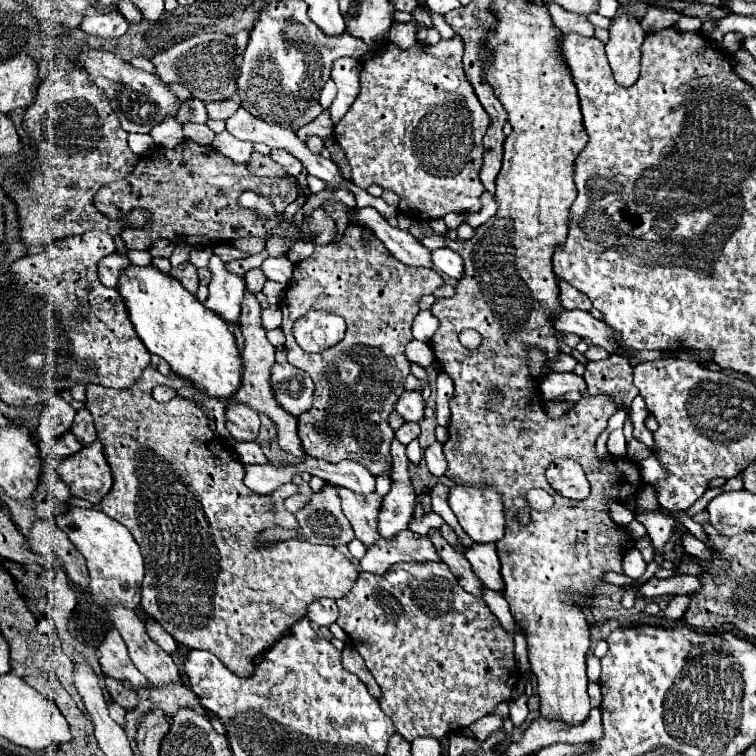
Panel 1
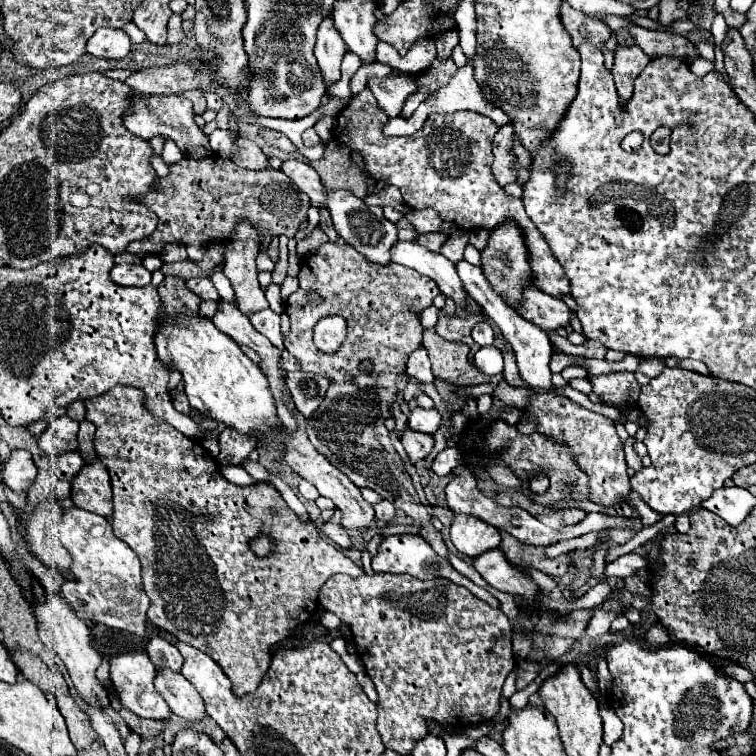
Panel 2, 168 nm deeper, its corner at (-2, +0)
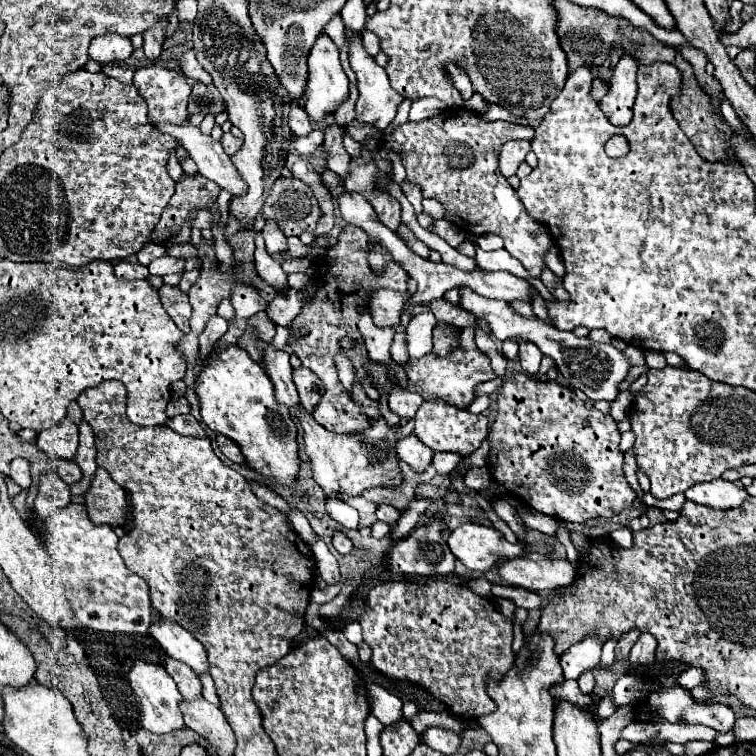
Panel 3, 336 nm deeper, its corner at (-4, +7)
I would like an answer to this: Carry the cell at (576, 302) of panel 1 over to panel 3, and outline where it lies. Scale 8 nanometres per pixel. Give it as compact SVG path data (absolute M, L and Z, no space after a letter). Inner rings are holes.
M449 109L449 113L439 113L419 123L407 121L399 129L395 129L389 137L381 139L381 149L393 151L395 155L399 155L407 171L405 183L417 185L423 197L439 201L445 207L447 221L461 225L461 229L469 231L471 235L485 235L485 233L499 235L505 241L505 249L523 263L527 273L531 277L541 277L543 269L547 269L545 255L551 249L553 239L541 223L535 223L527 215L517 191L507 183L507 179L499 171L499 151L501 151L501 145L509 139L533 139L533 129L525 125L505 123L505 121L483 121L475 113L467 113L463 109L459 111Z

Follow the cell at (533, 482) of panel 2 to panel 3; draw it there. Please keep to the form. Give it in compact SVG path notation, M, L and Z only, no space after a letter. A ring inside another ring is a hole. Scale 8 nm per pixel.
M513 373L501 387L497 405L497 421L489 431L489 467L493 477L503 483L509 493L523 499L535 511L551 515L565 523L585 523L595 517L613 517L627 509L637 493L623 475L623 453L619 449L621 433L617 421L609 413L587 407L571 389L559 387L553 393L555 381L535 381L525 373Z

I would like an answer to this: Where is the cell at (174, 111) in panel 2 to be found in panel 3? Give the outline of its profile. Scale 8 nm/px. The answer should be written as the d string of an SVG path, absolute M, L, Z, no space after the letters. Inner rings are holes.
M185 119L181 125L157 123L155 127L161 133L173 135L183 145L183 149L189 153L189 157L197 163L199 173L203 177L215 179L215 183L221 189L227 189L233 195L239 195L245 191L245 183L239 177L229 155L223 151L221 143L217 139L213 139L211 135L201 133L201 129L195 127L189 119Z

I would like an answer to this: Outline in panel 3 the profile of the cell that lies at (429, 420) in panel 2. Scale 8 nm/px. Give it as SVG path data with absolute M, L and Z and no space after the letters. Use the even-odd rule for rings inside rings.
M425 401L415 415L413 433L433 451L453 451L459 455L469 455L487 437L489 425L485 415L473 415L467 409L459 409L455 405L439 405L439 403Z

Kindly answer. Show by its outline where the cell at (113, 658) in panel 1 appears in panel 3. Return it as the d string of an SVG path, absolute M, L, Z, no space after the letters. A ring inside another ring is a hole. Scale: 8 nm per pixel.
M135 661L129 669L129 685L135 691L135 695L139 697L141 727L145 727L147 731L157 733L157 735L185 727L183 715L179 711L179 701L183 697L177 689L175 681L171 679L171 675L161 665L153 665L153 663L147 663L147 661Z

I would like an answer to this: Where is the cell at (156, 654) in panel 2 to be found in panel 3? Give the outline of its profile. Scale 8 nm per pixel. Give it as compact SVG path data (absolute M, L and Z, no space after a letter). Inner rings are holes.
M165 657L163 667L175 679L175 683L185 699L195 699L201 695L201 681L199 681L199 677L195 677L195 673L185 663L179 663L173 657Z

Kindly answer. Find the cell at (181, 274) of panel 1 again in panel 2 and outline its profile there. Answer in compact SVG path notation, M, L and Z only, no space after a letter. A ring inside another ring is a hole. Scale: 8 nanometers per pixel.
M165 276L165 280L159 284L157 290L159 290L161 302L165 306L165 312L169 316L181 316L185 308L195 312L195 314L199 312L201 298L197 298L197 294L193 294L185 286L185 280L173 278L173 276Z

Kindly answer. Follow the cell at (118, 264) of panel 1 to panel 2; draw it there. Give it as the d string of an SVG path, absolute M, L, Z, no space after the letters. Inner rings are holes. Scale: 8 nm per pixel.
M115 264L111 278L121 286L147 286L151 282L151 272L141 264Z

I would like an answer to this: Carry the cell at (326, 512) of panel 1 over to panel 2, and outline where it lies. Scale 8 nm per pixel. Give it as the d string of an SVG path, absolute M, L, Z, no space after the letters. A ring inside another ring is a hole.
M335 510L333 520L323 524L323 534L327 534L327 538L331 542L335 542L339 548L349 550L351 546L345 546L345 528L341 528L341 522L339 520L341 520L341 510Z

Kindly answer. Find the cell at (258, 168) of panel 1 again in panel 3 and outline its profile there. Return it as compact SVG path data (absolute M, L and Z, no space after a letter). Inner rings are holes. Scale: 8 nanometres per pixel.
M223 133L221 143L223 143L223 149L227 151L227 155L235 155L241 149L241 145L243 145L243 141L237 139L237 137L233 137L231 133Z

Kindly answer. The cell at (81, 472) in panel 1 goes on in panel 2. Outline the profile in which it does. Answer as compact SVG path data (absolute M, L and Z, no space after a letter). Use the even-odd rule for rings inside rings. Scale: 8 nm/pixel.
M97 460L85 464L77 478L73 478L71 500L77 508L99 514L109 518L113 514L113 500L111 500L111 482L107 468Z

